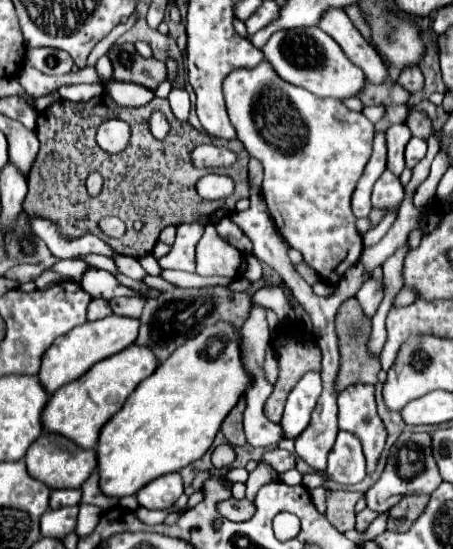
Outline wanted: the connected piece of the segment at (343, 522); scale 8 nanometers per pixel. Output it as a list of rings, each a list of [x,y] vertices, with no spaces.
[[[328,491],[326,493],[326,501],[328,501],[326,519],[330,521],[334,529],[338,529],[340,533],[354,529],[354,505],[358,503],[362,495],[364,493],[360,491]]]

